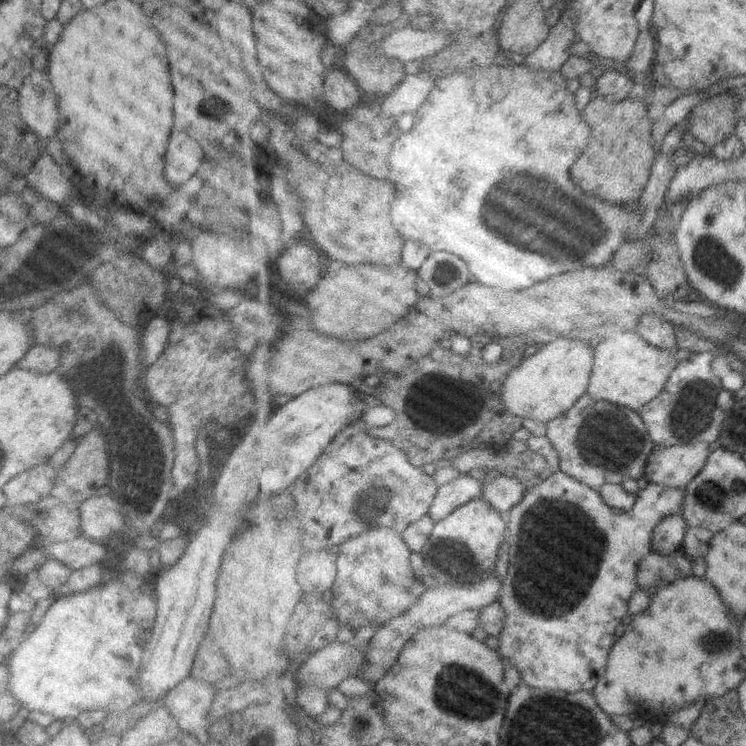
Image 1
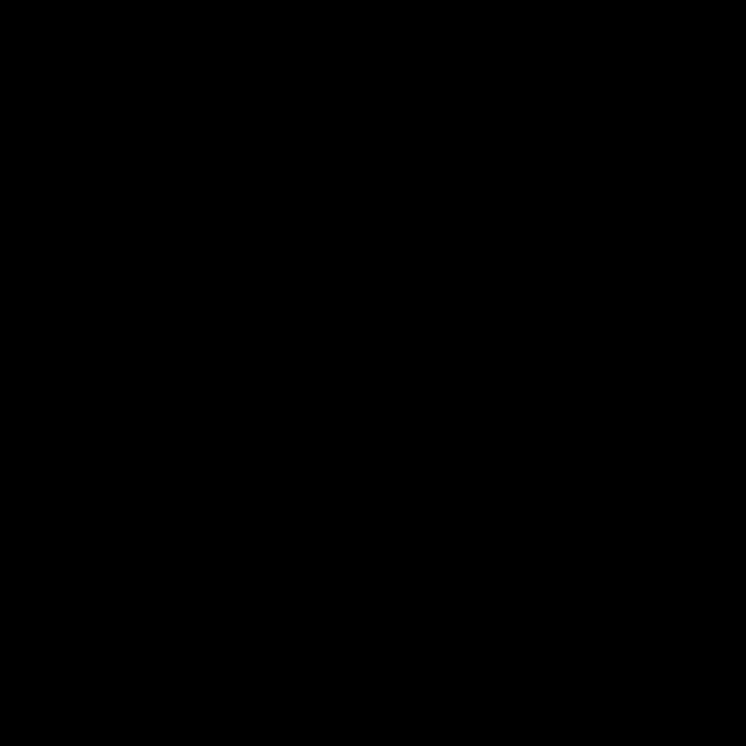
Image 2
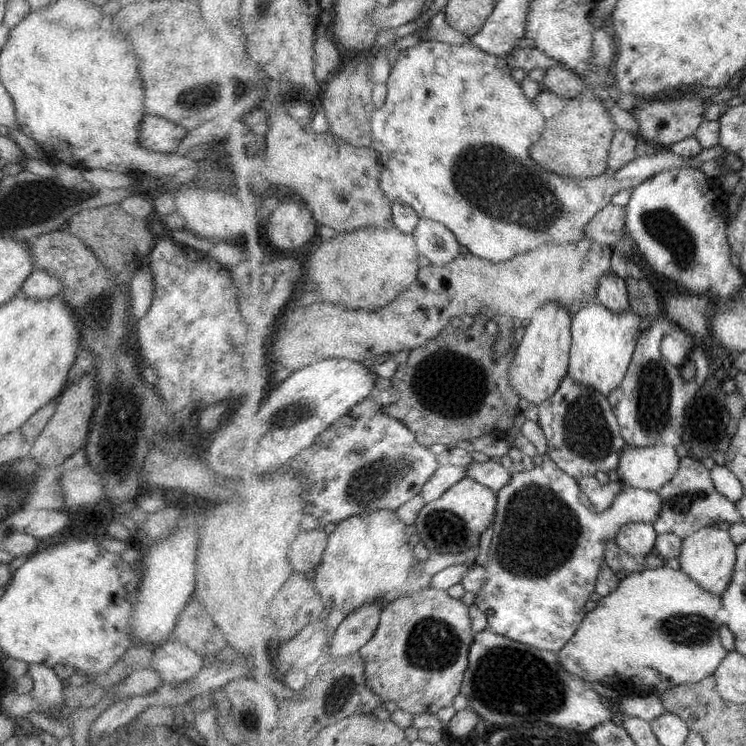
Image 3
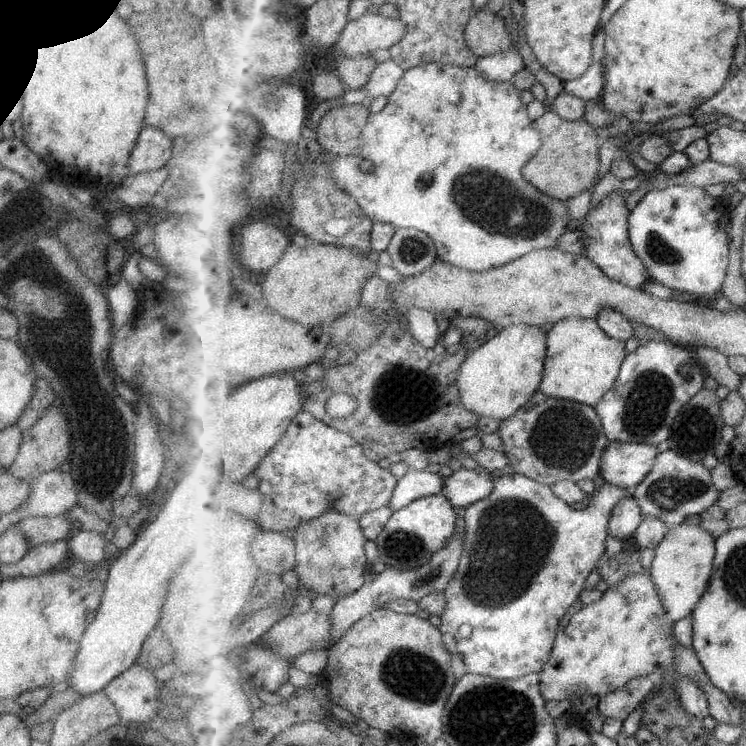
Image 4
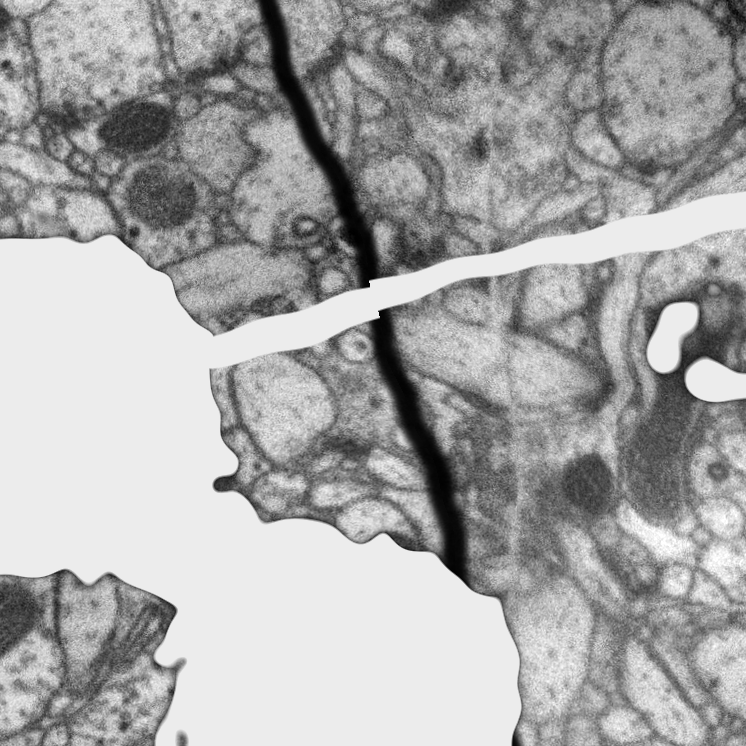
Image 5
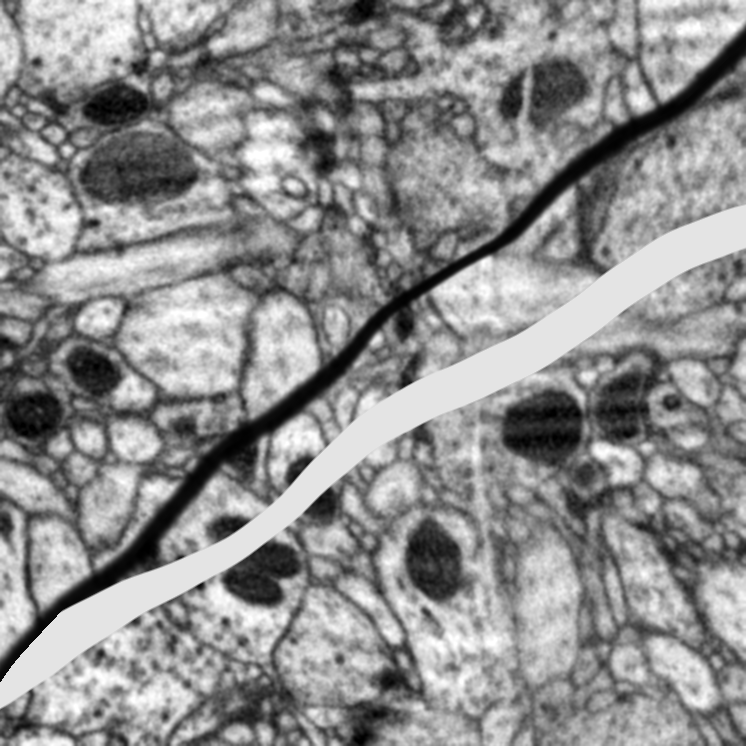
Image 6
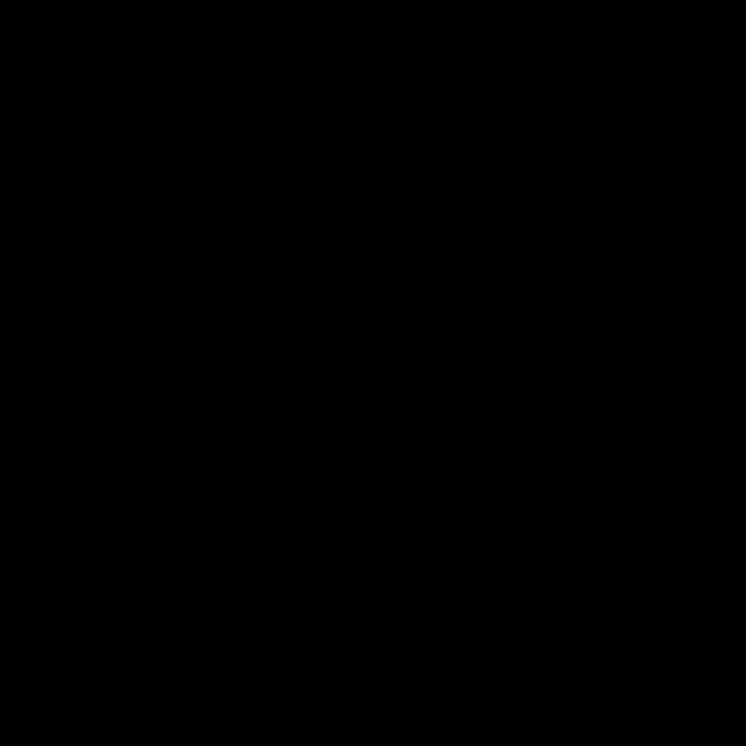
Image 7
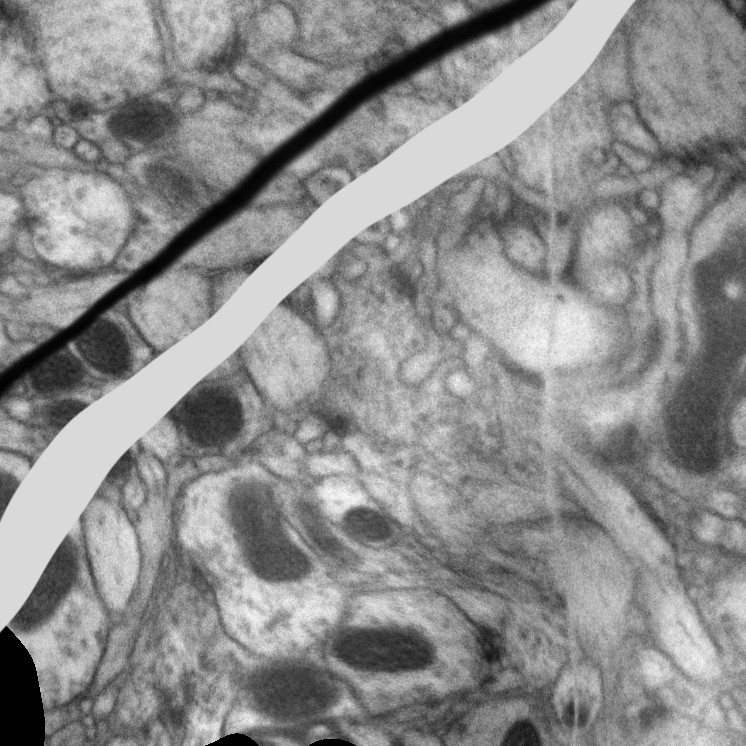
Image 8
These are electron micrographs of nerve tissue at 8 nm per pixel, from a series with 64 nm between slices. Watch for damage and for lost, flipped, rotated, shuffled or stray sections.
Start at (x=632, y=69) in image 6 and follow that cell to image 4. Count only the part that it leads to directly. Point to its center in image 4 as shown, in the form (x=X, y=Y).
(x=152, y=149)

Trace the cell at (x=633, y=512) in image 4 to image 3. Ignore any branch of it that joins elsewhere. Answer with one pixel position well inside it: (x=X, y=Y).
(x=637, y=539)

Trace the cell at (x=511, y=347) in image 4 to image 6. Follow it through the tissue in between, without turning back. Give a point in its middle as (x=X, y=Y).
(x=283, y=374)

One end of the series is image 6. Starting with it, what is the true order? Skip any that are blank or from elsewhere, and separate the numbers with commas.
6, 5, 8, 4, 1, 3

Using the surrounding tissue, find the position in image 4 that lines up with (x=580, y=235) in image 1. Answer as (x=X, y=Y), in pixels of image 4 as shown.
(x=535, y=219)

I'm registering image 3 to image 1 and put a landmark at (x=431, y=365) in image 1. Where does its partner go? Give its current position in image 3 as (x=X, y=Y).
(x=439, y=344)

